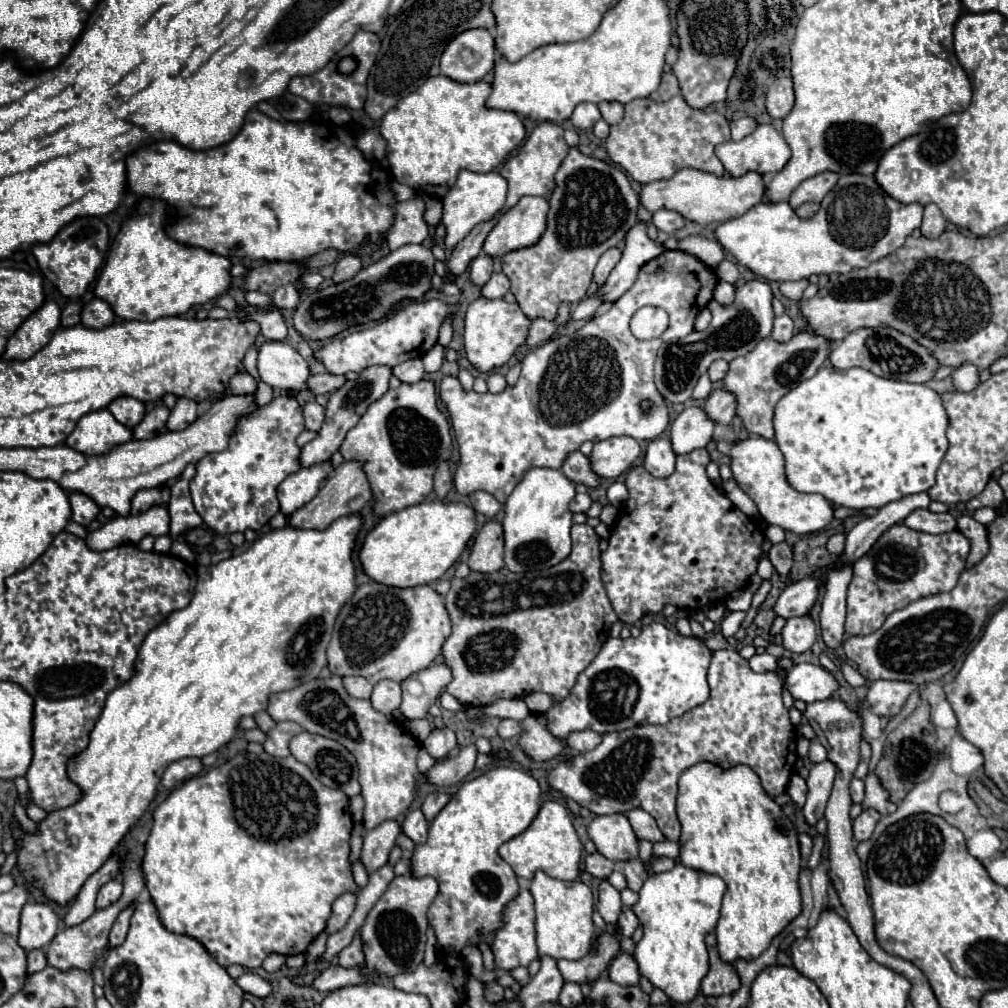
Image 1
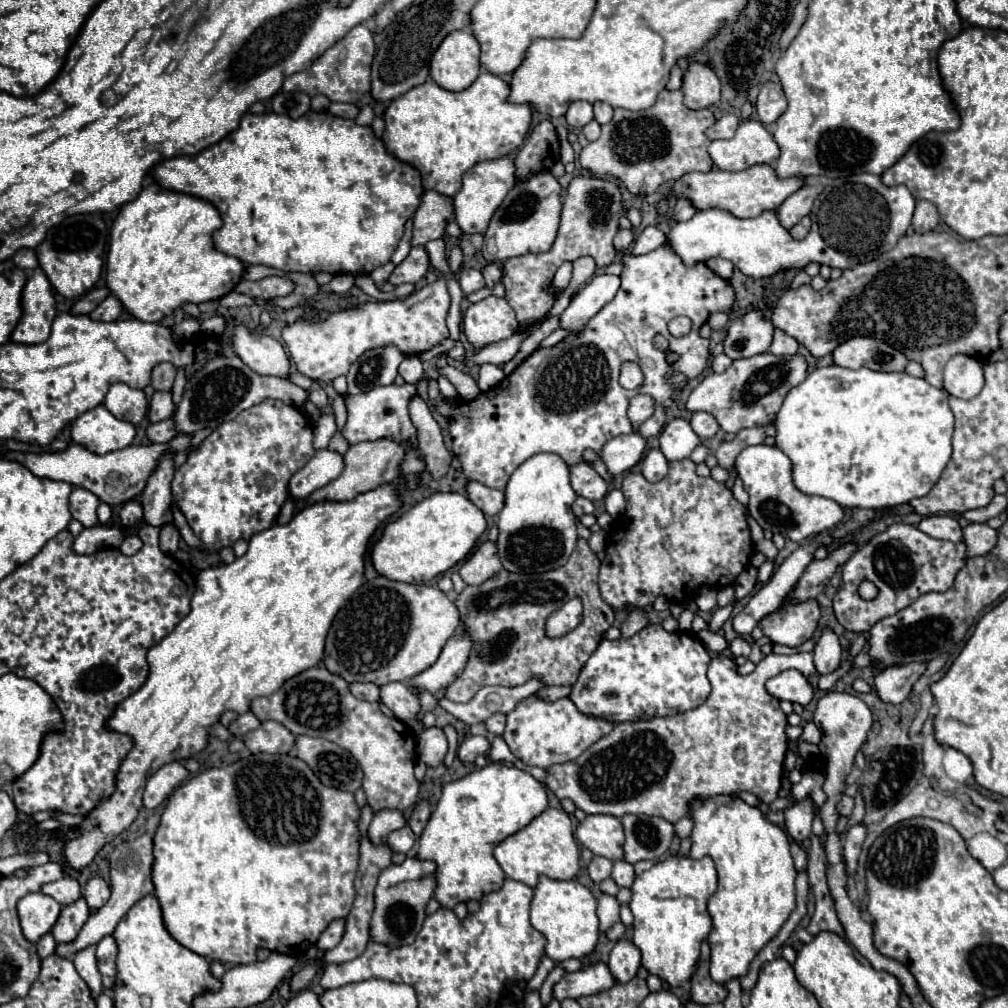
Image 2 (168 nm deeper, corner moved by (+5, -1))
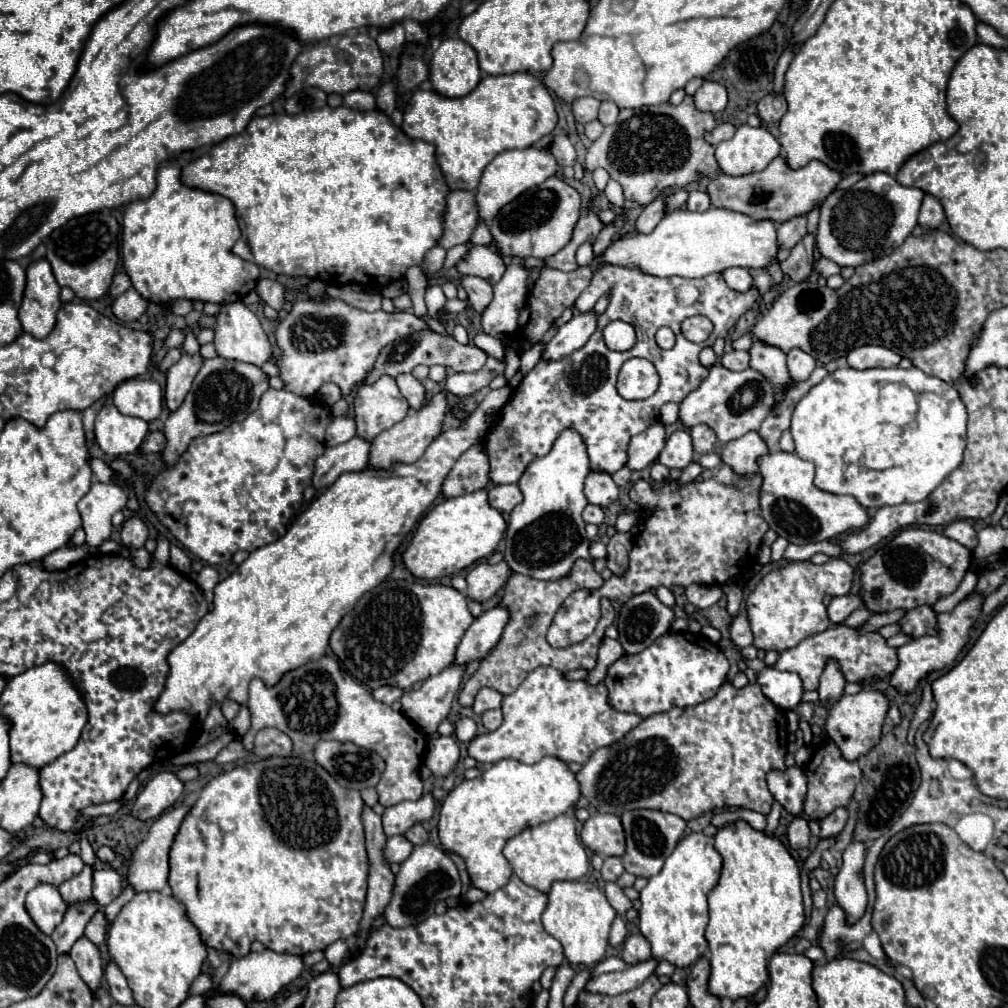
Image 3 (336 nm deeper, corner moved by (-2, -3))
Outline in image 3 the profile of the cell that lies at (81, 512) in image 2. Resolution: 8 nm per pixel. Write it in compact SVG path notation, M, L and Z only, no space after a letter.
M92 484L90 492L78 502L78 512L82 516L82 528L86 532L86 544L98 548L108 540L112 532L112 514L126 506L128 494L118 484Z

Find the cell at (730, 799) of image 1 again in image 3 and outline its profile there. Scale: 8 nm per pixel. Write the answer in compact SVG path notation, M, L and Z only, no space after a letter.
M744 820L726 824L718 830L716 850L720 852L724 866L718 884L708 894L710 922L706 926L706 942L710 948L710 978L708 992L718 998L752 998L768 982L768 958L784 946L804 924L804 904L800 892L800 866L788 852L788 848L774 836L766 836L750 828Z

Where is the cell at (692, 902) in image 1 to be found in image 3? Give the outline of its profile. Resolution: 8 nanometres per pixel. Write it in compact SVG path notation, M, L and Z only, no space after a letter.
M694 832L684 836L666 858L664 868L648 880L640 892L640 932L652 944L652 958L668 960L676 968L694 964L708 948L704 930L708 924L708 892L720 878L720 854L714 848L714 836Z

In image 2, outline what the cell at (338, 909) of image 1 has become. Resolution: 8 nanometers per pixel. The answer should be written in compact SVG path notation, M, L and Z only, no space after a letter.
M343 918L333 920L333 922L327 926L327 930L319 936L317 948L321 948L321 950L331 950L333 946L337 946L337 942L341 940L343 928L345 928L345 920L343 920Z

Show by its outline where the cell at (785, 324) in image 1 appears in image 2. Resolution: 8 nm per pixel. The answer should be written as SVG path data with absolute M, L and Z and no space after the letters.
M775 330L773 334L773 344L769 348L771 354L777 354L777 356L785 356L785 354L797 354L797 348L799 348L799 342L795 338L791 338L789 334L785 334L783 330Z

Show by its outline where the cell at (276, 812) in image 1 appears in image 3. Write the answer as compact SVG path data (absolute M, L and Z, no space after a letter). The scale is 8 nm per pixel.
M272 756L268 760L260 760L254 764L238 766L230 772L224 772L206 784L194 802L192 810L186 814L186 818L180 824L180 830L174 838L172 850L170 850L170 888L172 894L184 904L188 918L196 924L200 930L202 942L232 952L236 958L246 956L250 952L250 944L254 940L260 940L266 948L282 954L296 954L304 956L314 950L326 950L336 940L348 940L352 934L358 932L364 902L366 902L366 888L368 888L368 854L364 846L364 826L362 826L362 798L358 790L340 786L320 764L306 758L278 758Z

